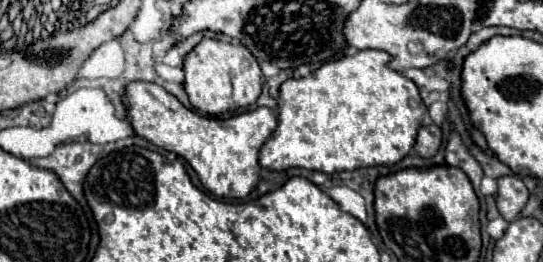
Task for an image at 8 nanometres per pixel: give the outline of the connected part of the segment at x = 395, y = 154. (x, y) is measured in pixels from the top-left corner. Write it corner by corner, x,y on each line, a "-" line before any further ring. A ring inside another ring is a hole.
360,50
354,56
342,56
322,64
306,78
288,78
278,90
278,124
260,150
260,166
266,170
306,168
318,172
342,172
366,166
392,166
400,162
414,146
416,132
422,124
430,124
430,116
418,88
412,80
402,78
388,68
390,56
380,50

